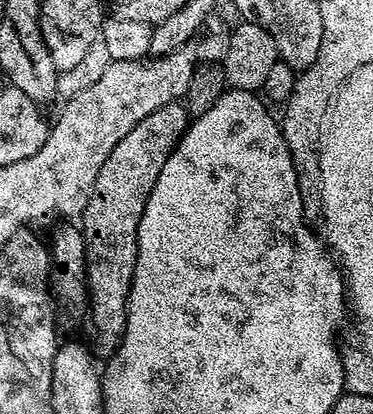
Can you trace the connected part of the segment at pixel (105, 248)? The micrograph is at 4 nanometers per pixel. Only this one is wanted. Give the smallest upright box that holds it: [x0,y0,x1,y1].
[81,101,189,352]

